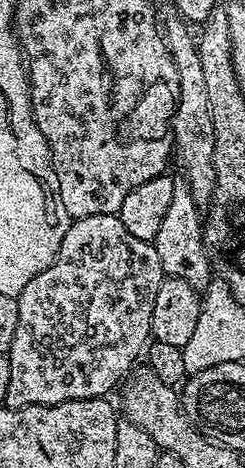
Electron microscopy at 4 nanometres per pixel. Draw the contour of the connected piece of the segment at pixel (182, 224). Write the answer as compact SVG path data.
M178 176L173 181L172 204L160 223L160 232L156 232L153 244L160 256L163 275L187 281L197 292L204 292L212 281L212 263L209 254L206 253L206 245L202 243L204 218L185 177Z

